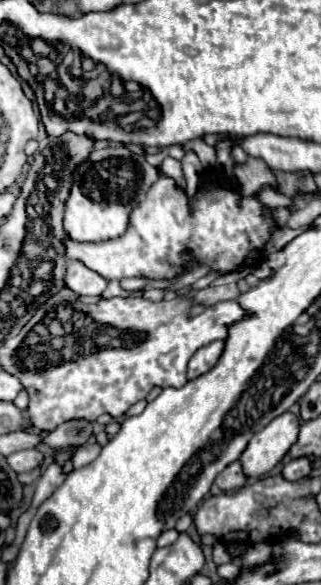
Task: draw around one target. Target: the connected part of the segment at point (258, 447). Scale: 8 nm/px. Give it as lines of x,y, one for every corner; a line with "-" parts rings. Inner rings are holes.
286,411
272,419
264,429
260,429
248,443
240,457
242,469
248,477
262,477
274,469
288,449
296,443
300,431
300,419

